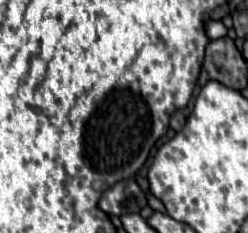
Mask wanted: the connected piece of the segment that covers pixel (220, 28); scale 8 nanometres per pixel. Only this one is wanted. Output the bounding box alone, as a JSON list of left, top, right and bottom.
[205,22,227,40]

